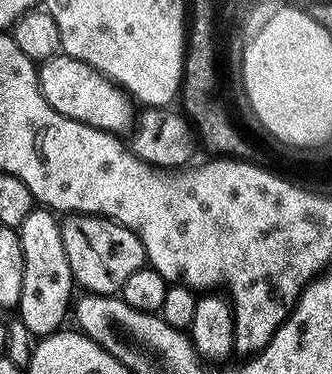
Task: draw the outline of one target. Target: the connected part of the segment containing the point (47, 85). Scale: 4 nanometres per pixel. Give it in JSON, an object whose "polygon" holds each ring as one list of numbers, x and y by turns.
{"polygon":[[58,53,40,62,38,81,48,105,64,117,116,134,123,132,125,128,128,130,134,120,135,105,129,95,101,73,96,72,89,64,74,57]]}

